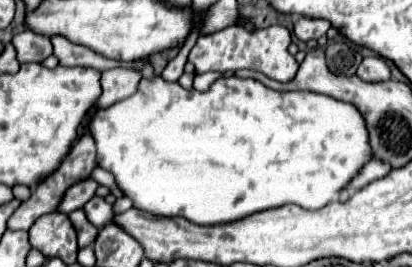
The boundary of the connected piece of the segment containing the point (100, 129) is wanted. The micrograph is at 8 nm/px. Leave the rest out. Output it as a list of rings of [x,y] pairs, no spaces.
[[[161,76],[153,78],[143,78],[139,82],[139,90],[125,98],[115,102],[113,106],[99,110],[91,122],[91,132],[97,144],[97,160],[103,170],[109,170],[119,188],[125,192],[127,198],[135,202],[135,208],[157,214],[157,216],[183,216],[195,224],[201,226],[215,226],[215,224],[225,224],[225,222],[235,222],[239,218],[245,218],[247,214],[255,214],[259,210],[269,210],[269,208],[279,208],[285,204],[297,204],[303,206],[305,210],[319,210],[327,206],[327,202],[337,200],[339,192],[359,174],[359,170],[373,160],[371,154],[371,144],[367,138],[367,126],[363,122],[363,116],[359,116],[359,110],[355,106],[335,100],[325,94],[315,94],[315,92],[273,92],[271,88],[263,86],[259,80],[253,78],[219,78],[211,84],[207,92],[197,92],[197,90],[185,90],[177,82],[167,82]]]

